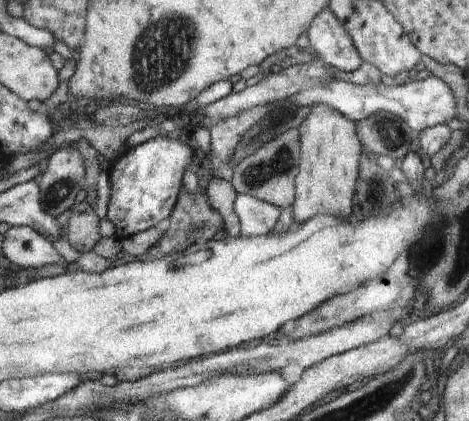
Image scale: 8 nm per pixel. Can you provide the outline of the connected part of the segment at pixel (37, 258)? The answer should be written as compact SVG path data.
M12 226L5 234L2 253L12 264L20 268L42 268L52 265L60 256L56 248L37 229L26 226Z

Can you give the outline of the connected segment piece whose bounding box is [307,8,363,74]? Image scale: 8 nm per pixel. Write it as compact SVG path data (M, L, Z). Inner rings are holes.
M324 8L308 27L308 38L310 50L324 62L350 74L360 68L363 63L350 34L346 32L341 22L330 12L329 8Z

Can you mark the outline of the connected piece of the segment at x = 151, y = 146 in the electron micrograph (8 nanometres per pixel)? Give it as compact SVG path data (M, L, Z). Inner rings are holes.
M158 135L134 148L127 149L110 166L110 200L106 218L115 226L115 236L121 241L140 231L153 229L161 220L169 218L179 193L183 191L183 181L187 167L195 155L190 146L181 140Z

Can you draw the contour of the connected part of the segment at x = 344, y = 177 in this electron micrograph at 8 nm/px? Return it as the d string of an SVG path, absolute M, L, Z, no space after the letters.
M316 104L310 107L310 114L298 129L301 161L298 174L294 178L294 226L320 214L332 214L340 220L346 220L352 214L354 206L352 198L358 182L361 155L361 142L357 136L355 122L326 104Z

